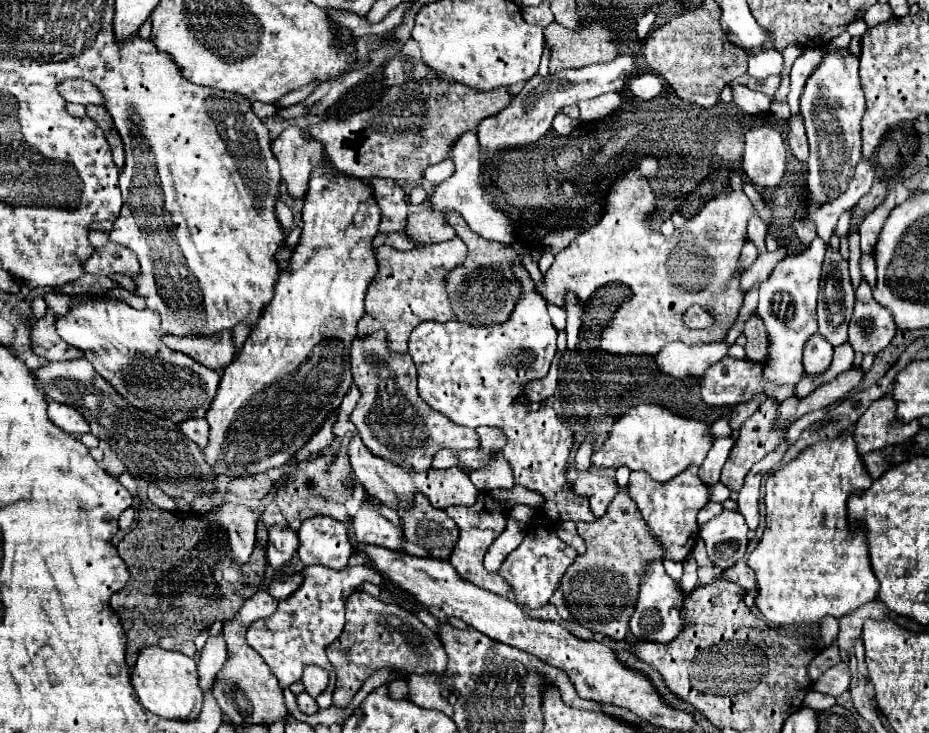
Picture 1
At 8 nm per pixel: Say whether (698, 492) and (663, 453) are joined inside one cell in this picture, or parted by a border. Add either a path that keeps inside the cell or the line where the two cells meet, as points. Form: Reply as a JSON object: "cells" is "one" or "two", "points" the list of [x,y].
{"cells":"two","points":[[632,471],[645,471],[653,480],[666,482],[677,476],[677,474],[684,472],[687,468],[698,467]]}

